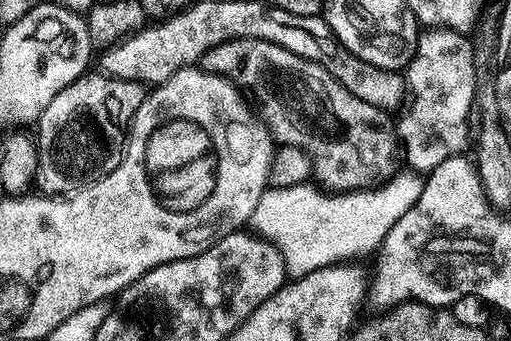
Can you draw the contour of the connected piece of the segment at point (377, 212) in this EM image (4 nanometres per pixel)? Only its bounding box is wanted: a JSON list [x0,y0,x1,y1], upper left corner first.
[251,169,422,277]

